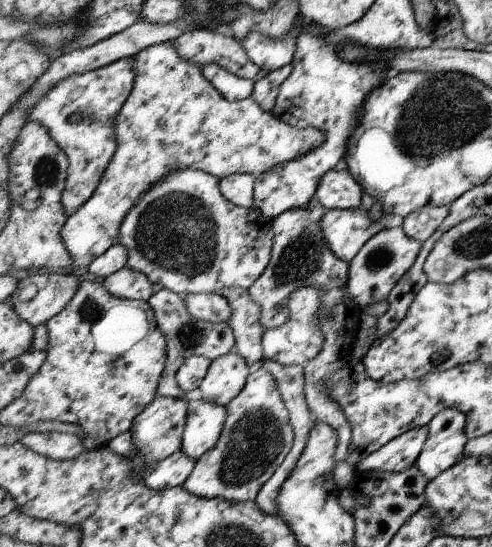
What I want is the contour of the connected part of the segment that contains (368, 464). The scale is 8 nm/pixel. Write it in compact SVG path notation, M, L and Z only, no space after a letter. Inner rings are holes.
M427 426L411 429L355 466L357 473L401 473L415 465L428 441Z

